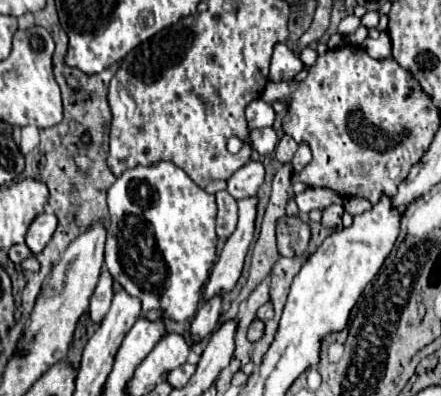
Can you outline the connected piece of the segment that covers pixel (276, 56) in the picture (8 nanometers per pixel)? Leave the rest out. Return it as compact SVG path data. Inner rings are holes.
M276 43L270 61L270 79L272 81L292 79L300 71L302 71L302 61L284 43Z

